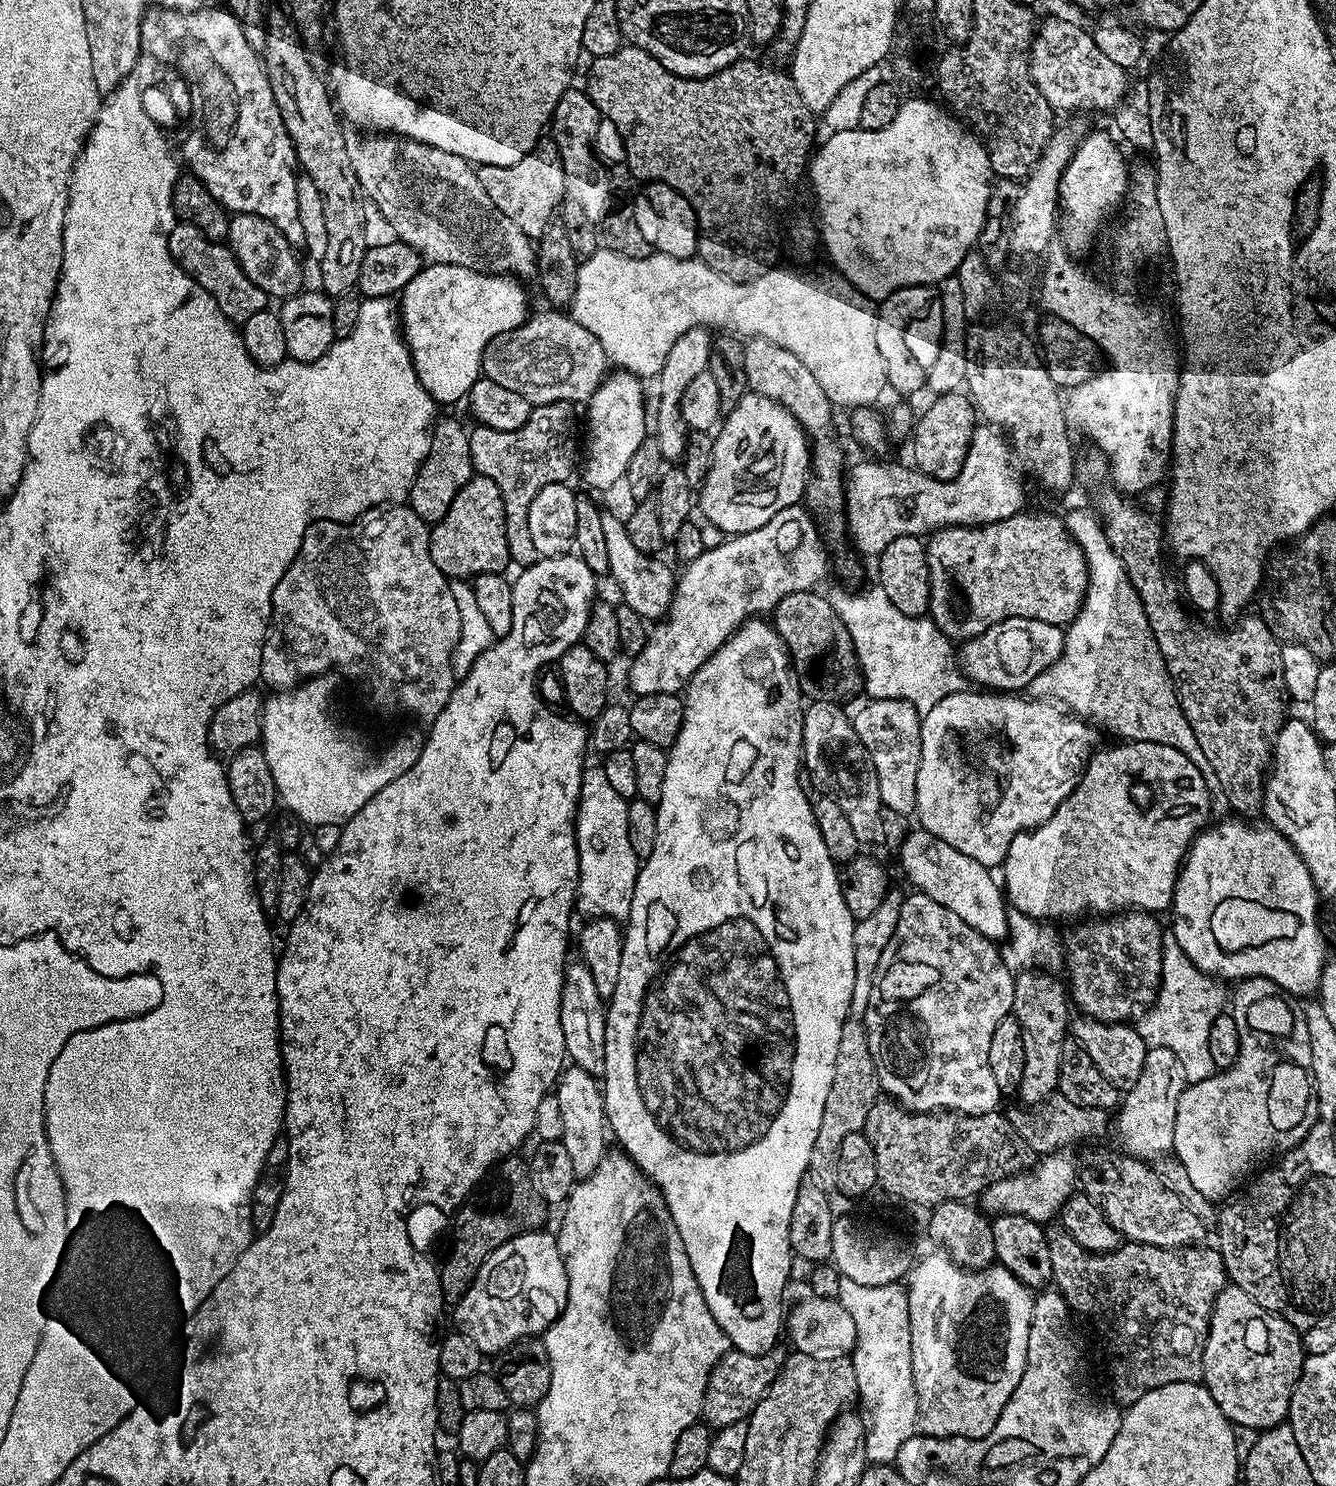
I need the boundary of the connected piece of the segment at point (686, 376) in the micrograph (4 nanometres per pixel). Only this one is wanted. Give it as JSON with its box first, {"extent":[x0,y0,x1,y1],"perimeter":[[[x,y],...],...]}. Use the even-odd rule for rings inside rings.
{"extent":[655,328,713,461],"perimeter":[[[704,328],[688,330],[678,338],[666,356],[666,362],[658,370],[658,404],[656,406],[655,438],[660,446],[663,461],[679,461],[688,444],[690,426],[686,424],[686,413],[681,409],[681,400],[685,396],[687,386],[698,378],[699,374],[707,371],[710,352],[713,347],[711,333]]]}

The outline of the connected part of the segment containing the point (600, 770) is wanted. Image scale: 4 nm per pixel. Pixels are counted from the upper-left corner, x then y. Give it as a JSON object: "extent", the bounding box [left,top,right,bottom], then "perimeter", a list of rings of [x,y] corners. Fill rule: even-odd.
{"extent":[575,766,641,922],"perimeter":[[[603,766],[585,767],[579,785],[580,804],[576,808],[575,822],[580,881],[575,911],[585,912],[588,918],[611,917],[617,922],[627,921],[641,865],[630,846],[630,838],[626,838],[628,800],[610,786]]]}

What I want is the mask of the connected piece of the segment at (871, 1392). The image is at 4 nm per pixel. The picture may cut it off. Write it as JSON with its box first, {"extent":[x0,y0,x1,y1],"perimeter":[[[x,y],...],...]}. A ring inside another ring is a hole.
{"extent":[840,1283,919,1465],"perimeter":[[[901,1283],[887,1284],[886,1286],[874,1287],[874,1288],[856,1288],[854,1295],[843,1293],[840,1298],[841,1303],[846,1310],[849,1311],[851,1318],[854,1320],[855,1332],[856,1332],[856,1344],[851,1353],[850,1359],[854,1366],[855,1382],[857,1395],[859,1399],[863,1400],[866,1406],[866,1416],[868,1419],[868,1429],[866,1430],[866,1456],[869,1465],[874,1464],[892,1464],[895,1463],[898,1450],[901,1448],[902,1443],[906,1442],[907,1438],[914,1436],[917,1433],[919,1425],[919,1410],[917,1402],[917,1388],[914,1386],[913,1378],[913,1351],[911,1349],[911,1337],[910,1337],[910,1316],[909,1316],[909,1298],[908,1291]]]}

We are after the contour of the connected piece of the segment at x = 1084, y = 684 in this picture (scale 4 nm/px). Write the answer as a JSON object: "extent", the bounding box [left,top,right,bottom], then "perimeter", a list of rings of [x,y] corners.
{"extent":[1026,507,1219,789],"perimeter":[[[1091,507],[1072,508],[1068,513],[1063,513],[1062,519],[1068,535],[1074,538],[1074,542],[1080,547],[1080,553],[1084,555],[1084,565],[1088,571],[1088,585],[1084,591],[1084,600],[1080,604],[1078,614],[1066,626],[1064,633],[1064,653],[1058,658],[1058,662],[1054,662],[1042,674],[1038,674],[1038,678],[1034,678],[1034,682],[1030,682],[1026,689],[1027,695],[1033,700],[1047,700],[1055,702],[1057,705],[1063,706],[1067,711],[1077,715],[1082,720],[1091,722],[1093,725],[1099,726],[1101,729],[1109,728],[1114,735],[1120,736],[1121,741],[1135,742],[1154,742],[1162,746],[1170,746],[1174,750],[1178,750],[1182,754],[1186,754],[1186,758],[1190,758],[1190,762],[1194,762],[1194,766],[1198,766],[1198,770],[1202,774],[1202,778],[1207,782],[1209,789],[1219,789],[1218,774],[1214,774],[1214,770],[1210,766],[1210,762],[1206,762],[1206,754],[1202,754],[1202,746],[1198,746],[1198,738],[1194,738],[1194,730],[1190,730],[1190,722],[1186,722],[1184,711],[1180,705],[1180,700],[1176,696],[1176,687],[1172,684],[1172,679],[1168,677],[1166,670],[1166,662],[1162,658],[1162,654],[1158,650],[1158,642],[1154,638],[1154,634],[1150,630],[1150,622],[1146,618],[1146,610],[1142,606],[1142,602],[1138,598],[1138,590],[1134,590],[1134,586],[1130,582],[1130,578],[1126,574],[1126,570],[1122,566],[1122,562],[1118,558],[1118,554],[1110,546],[1110,542],[1104,533],[1104,525],[1095,511]]]}

